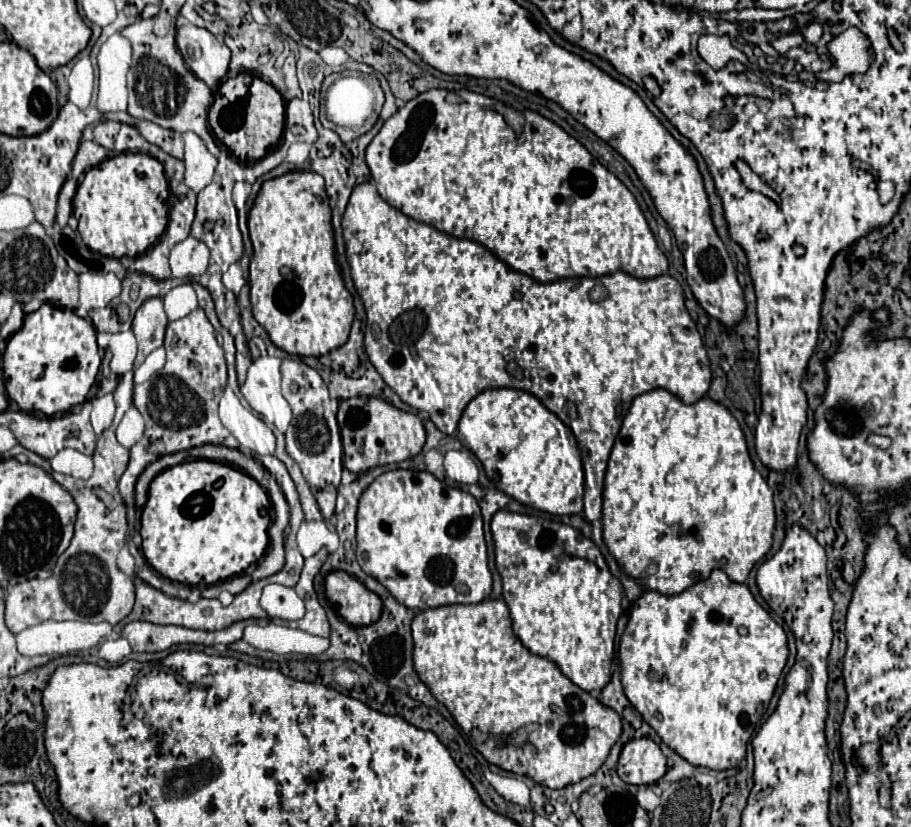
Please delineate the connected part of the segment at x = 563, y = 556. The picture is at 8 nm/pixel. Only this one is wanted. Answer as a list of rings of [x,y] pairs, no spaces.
[[[498,510],[492,518],[492,536],[494,536],[494,546],[496,546],[496,568],[498,568],[498,574],[502,578],[502,598],[504,602],[508,604],[508,610],[510,610],[510,618],[512,618],[512,624],[514,624],[514,632],[516,636],[522,640],[522,644],[538,654],[538,656],[544,656],[548,660],[552,660],[564,676],[568,676],[574,684],[578,684],[582,690],[586,692],[592,692],[592,690],[602,690],[608,680],[610,680],[610,662],[612,662],[612,652],[614,652],[614,636],[616,636],[616,622],[622,614],[622,584],[618,578],[612,576],[602,552],[598,550],[598,546],[582,536],[578,530],[574,530],[572,526],[568,524],[562,524],[562,522],[554,522],[554,520],[546,520],[546,518],[538,518],[538,516],[526,516],[526,514],[518,514],[518,512],[508,512],[508,510]]]

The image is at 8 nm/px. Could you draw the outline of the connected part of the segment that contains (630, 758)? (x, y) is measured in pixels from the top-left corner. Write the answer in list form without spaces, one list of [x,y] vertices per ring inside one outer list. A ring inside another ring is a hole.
[[[638,738],[624,744],[620,752],[618,776],[628,784],[654,784],[666,772],[666,756],[650,738]]]

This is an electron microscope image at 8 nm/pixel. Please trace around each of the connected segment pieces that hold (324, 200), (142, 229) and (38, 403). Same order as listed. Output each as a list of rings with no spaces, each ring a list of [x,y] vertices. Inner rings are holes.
[[[292,170],[292,172],[286,172],[278,178],[272,178],[272,180],[266,180],[254,200],[254,206],[248,214],[248,230],[250,230],[250,238],[252,238],[252,244],[254,244],[254,258],[250,262],[250,298],[252,298],[252,312],[254,312],[254,318],[268,330],[270,334],[270,340],[286,350],[288,354],[294,354],[294,356],[322,356],[338,346],[342,346],[350,334],[350,324],[354,320],[354,300],[350,296],[350,292],[346,290],[344,286],[344,280],[336,268],[336,260],[334,260],[334,232],[332,232],[332,210],[328,206],[328,194],[324,190],[324,178],[316,172],[310,172],[310,170]]]
[[[132,152],[116,154],[112,158],[106,158],[98,166],[90,168],[76,190],[74,216],[78,220],[78,232],[90,250],[96,250],[112,258],[122,258],[122,256],[134,258],[138,254],[144,254],[154,244],[154,240],[166,230],[168,196],[170,196],[168,180],[162,172],[162,162],[158,162],[150,154],[132,154]],[[140,172],[146,174],[144,180],[138,178]]]
[[[42,304],[36,312],[24,316],[24,324],[12,334],[2,354],[2,370],[8,396],[24,412],[42,412],[54,416],[82,404],[100,370],[100,354],[94,326],[68,308]]]

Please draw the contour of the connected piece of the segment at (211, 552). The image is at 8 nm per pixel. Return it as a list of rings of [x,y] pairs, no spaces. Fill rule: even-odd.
[[[190,460],[176,464],[160,472],[150,484],[148,502],[140,518],[142,552],[158,574],[186,586],[214,584],[218,580],[232,578],[242,574],[268,548],[268,506],[270,502],[266,490],[242,470],[212,460]]]

